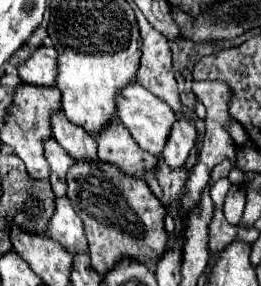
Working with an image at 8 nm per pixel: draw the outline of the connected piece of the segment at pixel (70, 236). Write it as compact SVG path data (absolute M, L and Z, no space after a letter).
M67 196L55 198L55 214L49 220L49 236L61 242L71 254L87 252L87 238L81 218L75 214Z

